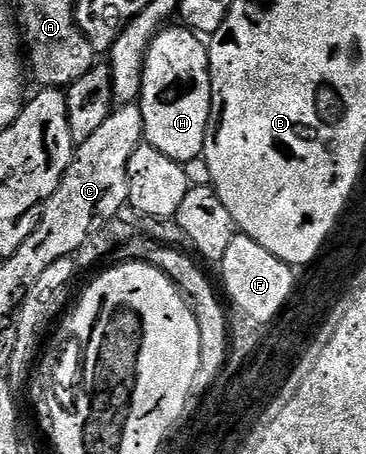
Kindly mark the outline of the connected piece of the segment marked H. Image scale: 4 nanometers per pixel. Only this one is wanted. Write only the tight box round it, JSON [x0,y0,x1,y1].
[138,24,212,164]

